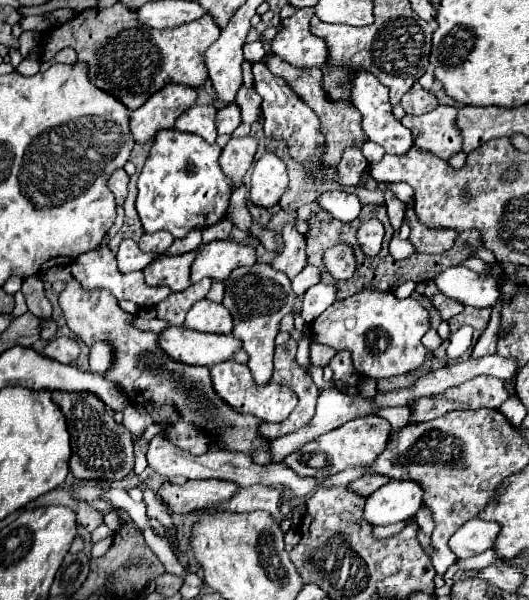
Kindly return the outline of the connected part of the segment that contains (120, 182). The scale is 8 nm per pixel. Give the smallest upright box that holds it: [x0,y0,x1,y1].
[103,168,129,244]

